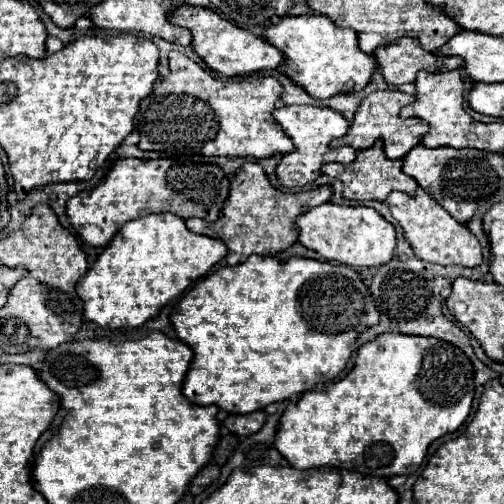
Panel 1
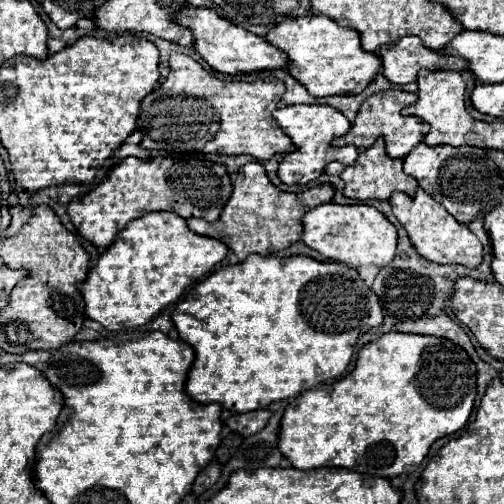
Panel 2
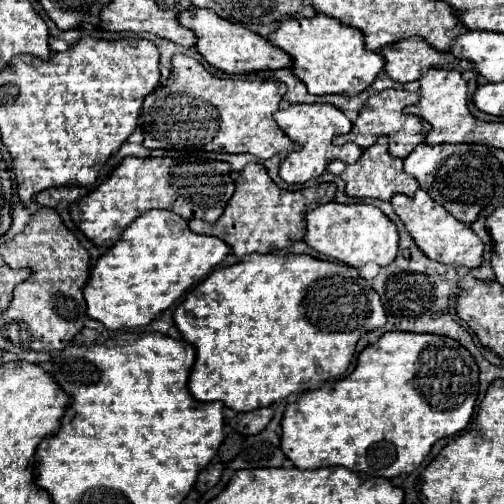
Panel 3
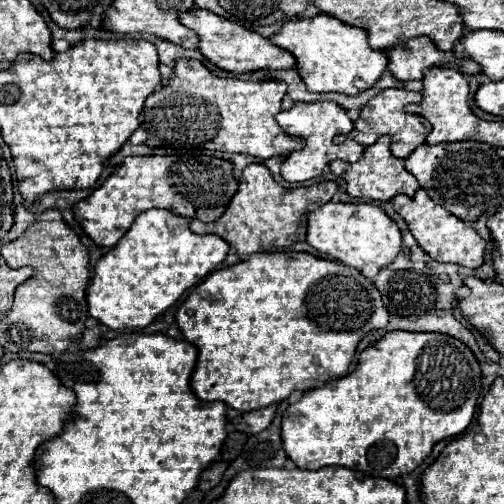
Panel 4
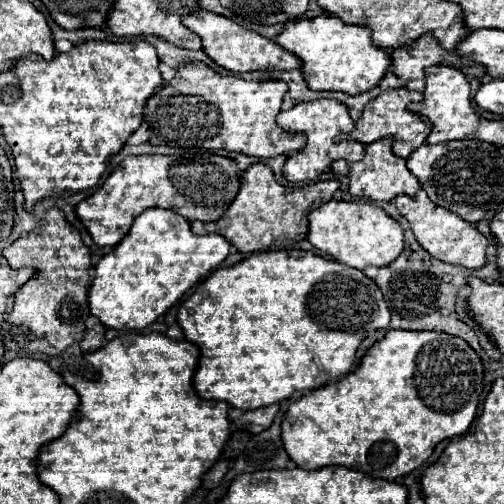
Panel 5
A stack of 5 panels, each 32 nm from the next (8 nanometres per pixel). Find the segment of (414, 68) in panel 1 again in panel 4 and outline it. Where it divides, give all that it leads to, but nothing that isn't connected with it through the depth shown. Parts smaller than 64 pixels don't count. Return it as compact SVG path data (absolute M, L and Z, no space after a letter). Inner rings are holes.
M412 38L408 42L396 44L384 50L388 56L388 72L400 80L422 80L422 70L440 66L440 68L456 68L462 74L478 74L480 68L472 64L472 60L460 60L452 52L438 50L428 38Z

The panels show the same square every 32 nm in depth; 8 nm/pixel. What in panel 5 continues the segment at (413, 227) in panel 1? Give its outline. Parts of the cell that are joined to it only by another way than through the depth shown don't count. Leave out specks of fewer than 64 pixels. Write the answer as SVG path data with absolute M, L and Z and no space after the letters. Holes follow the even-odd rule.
M418 190L414 198L410 196L396 196L394 198L394 206L398 208L398 212L410 222L410 228L418 240L418 244L436 260L442 262L450 262L450 264L458 264L464 268L482 268L486 264L486 248L488 248L488 240L466 220L460 220L460 216L456 216L454 212L448 212L446 208L434 204L424 190Z

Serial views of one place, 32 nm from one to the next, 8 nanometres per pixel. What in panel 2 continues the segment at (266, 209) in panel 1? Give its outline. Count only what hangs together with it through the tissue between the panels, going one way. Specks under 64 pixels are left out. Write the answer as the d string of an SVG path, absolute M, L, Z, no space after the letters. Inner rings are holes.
M248 162L242 166L242 174L238 174L238 178L232 182L232 194L220 218L212 224L200 218L190 218L188 228L202 236L220 238L234 254L238 254L240 260L250 254L276 254L278 250L284 250L300 240L300 218L314 206L330 202L332 196L334 188L330 184L320 184L300 194L282 192L270 184L260 162Z

